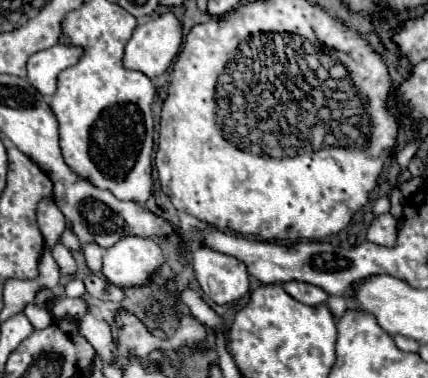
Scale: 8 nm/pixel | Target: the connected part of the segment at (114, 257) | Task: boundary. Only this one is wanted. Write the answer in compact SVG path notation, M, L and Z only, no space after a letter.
M125 236L103 254L103 274L119 288L149 286L165 264L159 244L151 238Z

